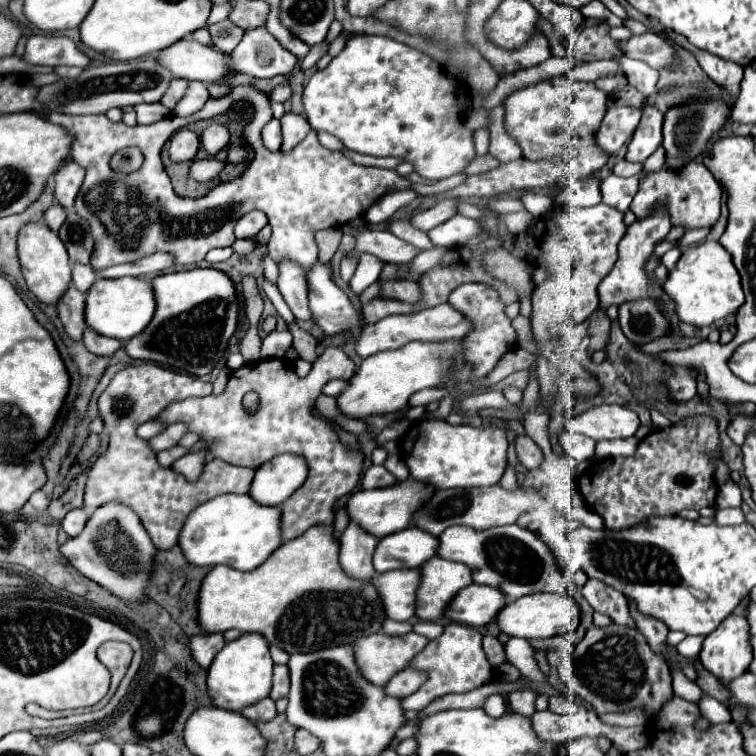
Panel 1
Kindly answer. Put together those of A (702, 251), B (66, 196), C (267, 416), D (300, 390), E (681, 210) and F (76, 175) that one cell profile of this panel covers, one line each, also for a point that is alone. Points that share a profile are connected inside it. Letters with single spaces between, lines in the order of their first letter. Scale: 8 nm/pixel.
A
B F
C D
E

